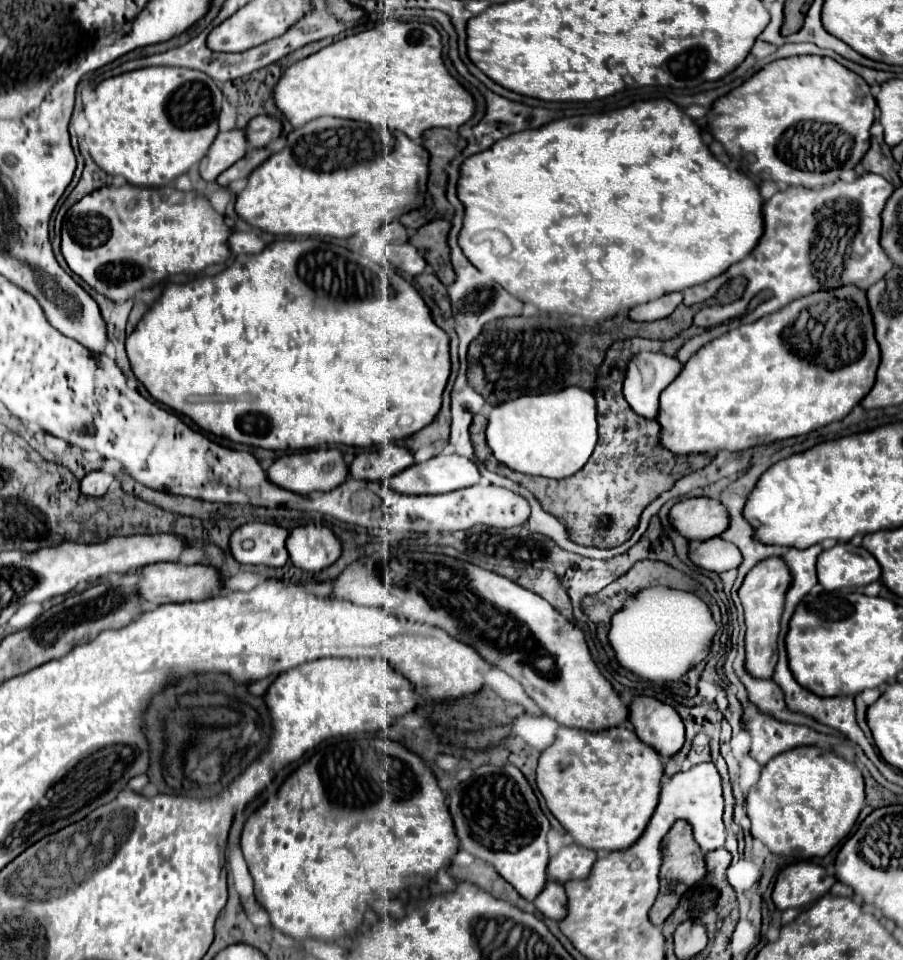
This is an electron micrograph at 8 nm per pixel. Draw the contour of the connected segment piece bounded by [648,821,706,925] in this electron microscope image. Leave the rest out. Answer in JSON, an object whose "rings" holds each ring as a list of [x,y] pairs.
{"rings":[[[676,821],[672,825],[668,835],[660,843],[660,851],[662,851],[662,867],[660,867],[660,885],[662,885],[662,889],[656,897],[656,903],[652,905],[652,909],[648,913],[652,925],[662,925],[672,915],[672,911],[676,909],[682,893],[688,887],[692,887],[694,883],[698,883],[706,873],[702,851],[700,851],[698,843],[692,837],[692,827],[686,821]]]}

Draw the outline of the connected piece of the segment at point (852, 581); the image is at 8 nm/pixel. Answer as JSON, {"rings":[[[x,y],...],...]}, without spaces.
{"rings":[[[836,543],[818,555],[818,581],[825,591],[840,587],[864,587],[878,581],[882,569],[878,561],[852,543]]]}

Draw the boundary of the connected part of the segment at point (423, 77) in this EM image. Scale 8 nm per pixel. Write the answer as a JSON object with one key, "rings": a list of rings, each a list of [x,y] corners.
{"rings":[[[384,19],[374,29],[344,37],[320,49],[318,53],[294,63],[290,69],[286,69],[286,73],[274,87],[274,101],[294,127],[302,127],[312,119],[330,115],[340,119],[366,121],[374,127],[380,125],[386,129],[398,129],[418,143],[426,129],[458,129],[468,119],[472,119],[476,111],[474,97],[444,67],[442,37],[436,27],[430,23],[398,19]]]}

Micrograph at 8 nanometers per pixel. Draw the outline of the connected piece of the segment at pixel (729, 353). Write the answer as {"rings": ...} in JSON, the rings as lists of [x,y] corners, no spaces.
{"rings":[[[844,285],[810,293],[756,323],[728,331],[694,353],[682,373],[660,395],[660,441],[672,453],[686,455],[718,453],[722,449],[742,451],[776,439],[810,433],[832,421],[844,419],[852,407],[864,399],[874,387],[878,363],[880,347],[874,337],[866,291],[856,285]]]}

